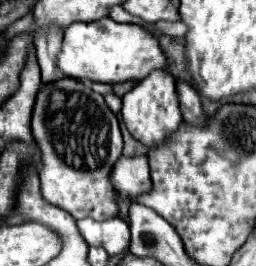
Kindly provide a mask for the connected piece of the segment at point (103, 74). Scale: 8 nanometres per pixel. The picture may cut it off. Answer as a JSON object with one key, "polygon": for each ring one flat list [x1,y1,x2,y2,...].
{"polygon":[[112,18,96,22,76,22,66,28,62,52,58,54,58,68,78,80,92,82,138,82,152,70,166,70,166,54,156,36,138,24,118,24]]}

